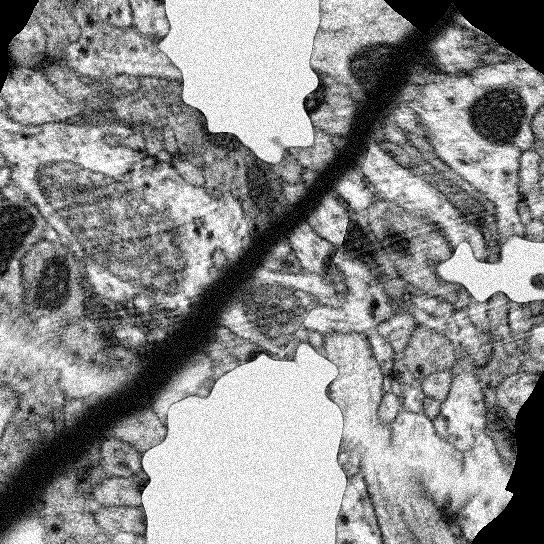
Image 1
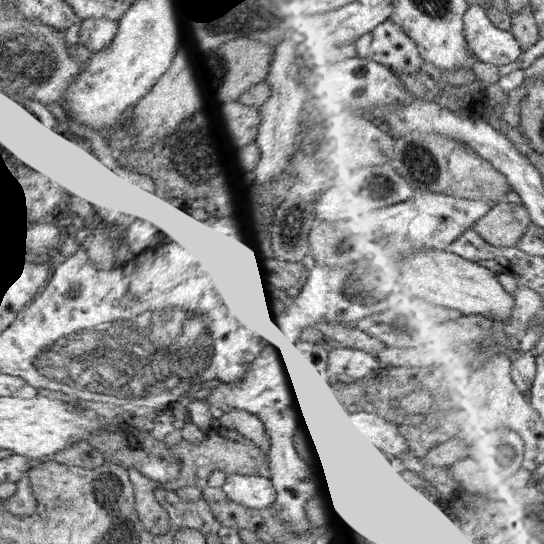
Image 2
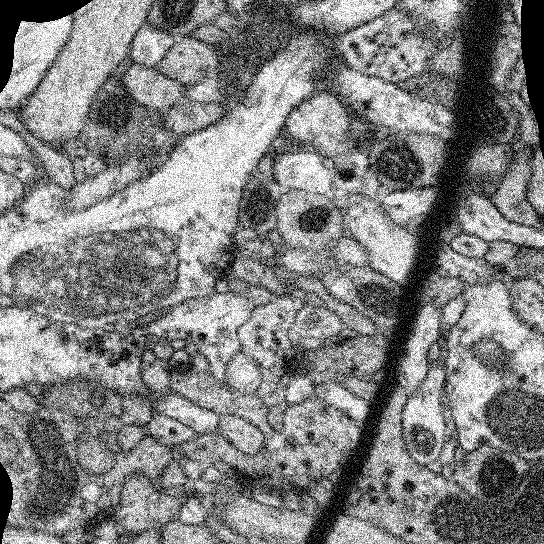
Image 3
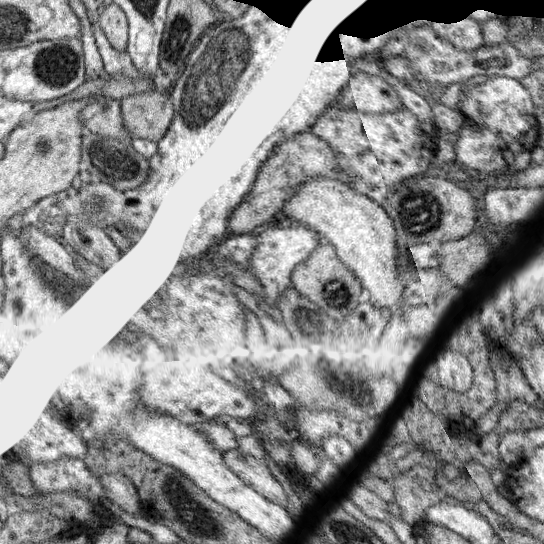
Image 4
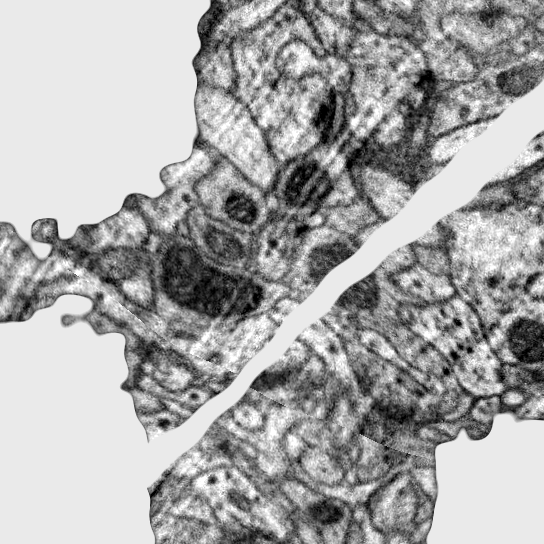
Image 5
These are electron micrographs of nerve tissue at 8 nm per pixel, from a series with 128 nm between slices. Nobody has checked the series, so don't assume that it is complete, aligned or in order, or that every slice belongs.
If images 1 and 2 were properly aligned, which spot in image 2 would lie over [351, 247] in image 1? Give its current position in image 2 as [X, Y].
[398, 198]

